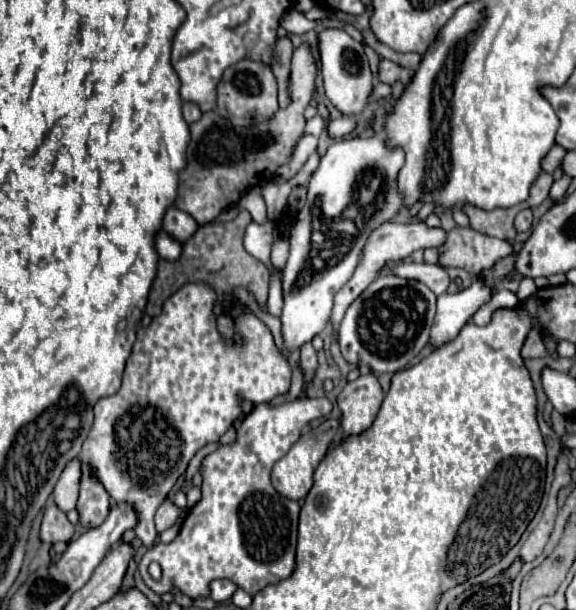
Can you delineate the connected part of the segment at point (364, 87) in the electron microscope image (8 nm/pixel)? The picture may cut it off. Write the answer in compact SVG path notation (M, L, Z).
M323 29L319 31L319 57L321 57L323 89L327 99L343 115L361 113L367 107L367 99L373 91L373 75L369 71L369 61L363 51L363 45L341 29Z

